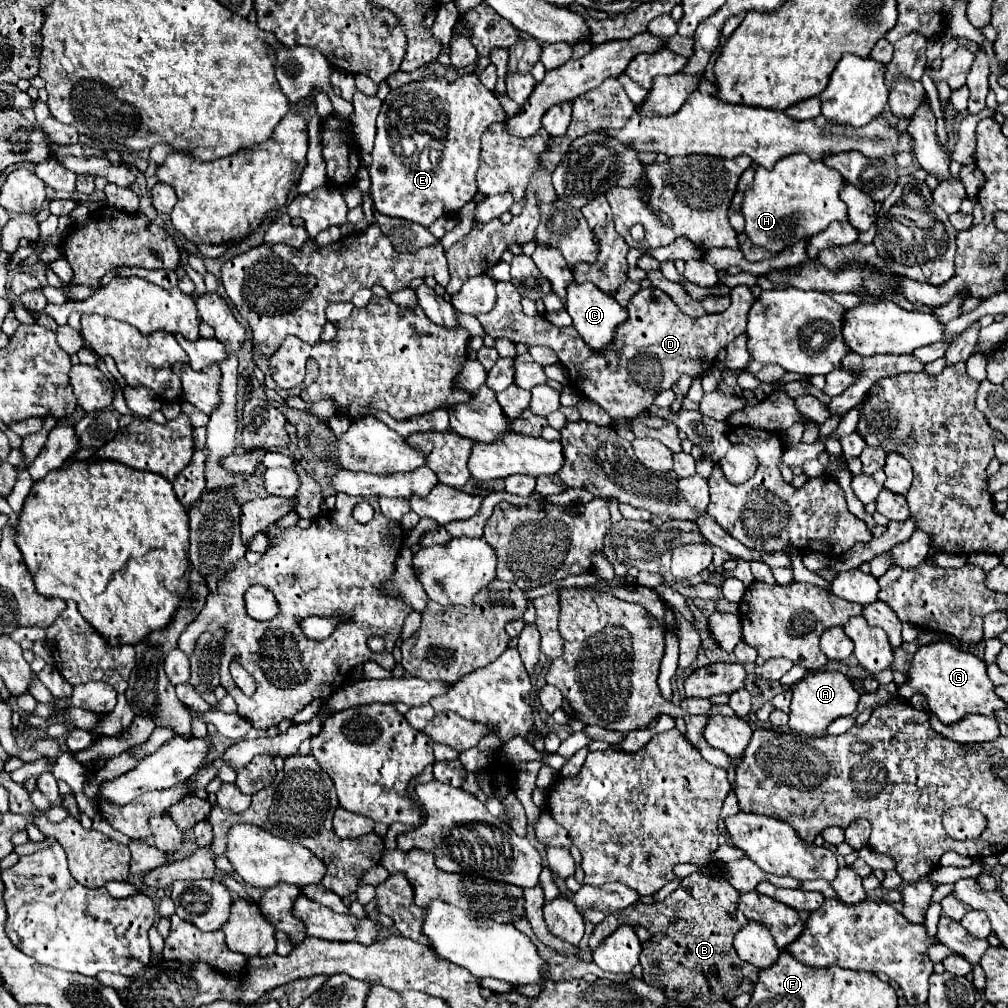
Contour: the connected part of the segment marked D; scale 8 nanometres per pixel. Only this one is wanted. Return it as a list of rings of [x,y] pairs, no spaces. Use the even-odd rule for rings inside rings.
[[[497,282],[497,304],[491,312],[477,316],[481,326],[491,338],[509,338],[511,342],[523,342],[527,346],[541,344],[557,352],[561,364],[569,372],[569,382],[575,390],[597,402],[611,418],[633,420],[641,410],[653,404],[653,398],[669,390],[681,374],[701,378],[713,368],[719,350],[745,332],[747,314],[755,302],[747,286],[735,286],[729,294],[731,306],[721,314],[705,314],[691,318],[679,310],[679,306],[659,288],[641,288],[629,300],[629,318],[617,328],[613,348],[605,352],[593,352],[573,332],[573,326],[559,328],[543,316],[525,316],[521,310],[521,296],[511,282]]]

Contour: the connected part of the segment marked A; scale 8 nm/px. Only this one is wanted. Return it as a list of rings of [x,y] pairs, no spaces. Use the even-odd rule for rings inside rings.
[[[815,672],[793,686],[791,710],[789,710],[789,728],[805,736],[823,736],[831,722],[841,716],[853,714],[859,702],[859,694],[853,690],[851,680],[841,672]]]

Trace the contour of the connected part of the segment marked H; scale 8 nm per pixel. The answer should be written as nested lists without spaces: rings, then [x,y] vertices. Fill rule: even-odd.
[[[803,153],[781,158],[771,170],[759,166],[741,208],[745,232],[755,246],[781,252],[799,240],[823,232],[831,222],[847,220],[845,202],[839,198],[841,188],[845,188],[845,178],[837,170],[829,168],[825,162],[809,160]]]

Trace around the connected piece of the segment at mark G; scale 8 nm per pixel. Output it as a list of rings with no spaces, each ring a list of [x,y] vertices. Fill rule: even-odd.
[[[949,642],[921,646],[913,654],[907,678],[909,680],[899,688],[899,694],[907,700],[913,694],[923,694],[927,698],[929,710],[937,714],[943,724],[959,722],[969,712],[991,716],[995,710],[1007,708],[1007,704],[993,692],[993,682],[987,676],[985,662],[971,652],[953,648]]]

